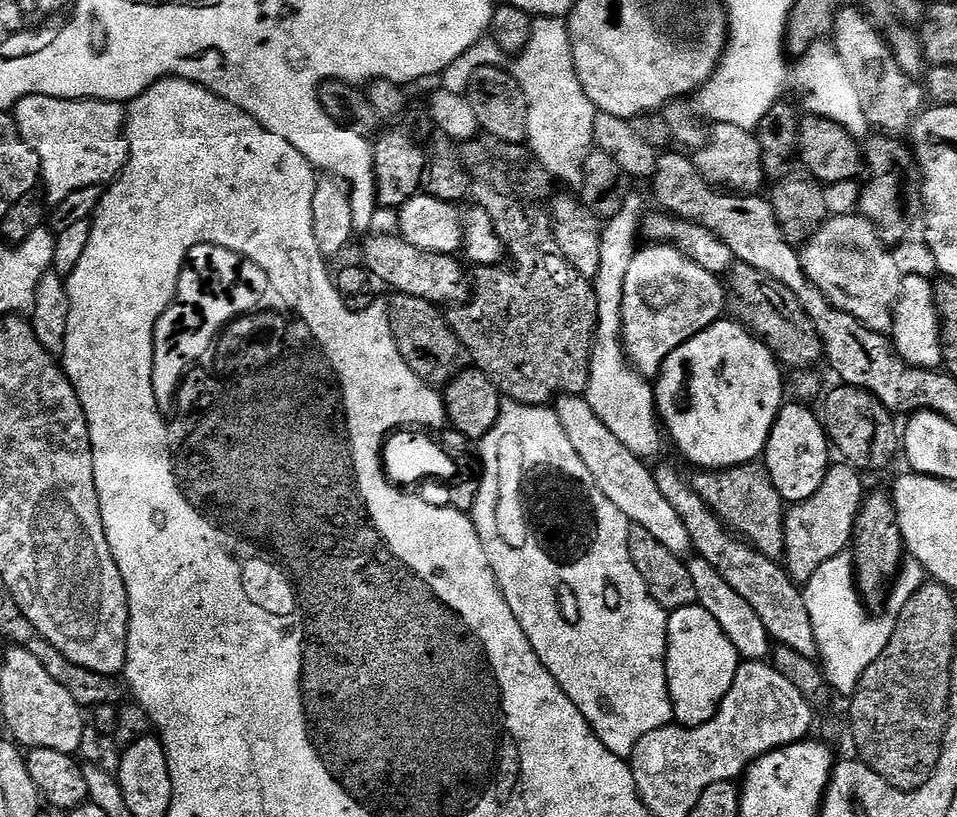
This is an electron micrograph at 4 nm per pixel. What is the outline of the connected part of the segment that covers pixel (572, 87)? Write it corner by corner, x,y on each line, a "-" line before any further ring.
560,18
537,19
532,26
530,42
525,46
524,51
515,57
515,60
514,75
520,83
520,89
528,107
527,147
535,160
548,171
553,181
561,180
562,183
572,187
569,189
579,189
584,177
584,163
594,150
592,134
598,113
590,98
586,98
586,90
582,90
582,82
576,73
567,23

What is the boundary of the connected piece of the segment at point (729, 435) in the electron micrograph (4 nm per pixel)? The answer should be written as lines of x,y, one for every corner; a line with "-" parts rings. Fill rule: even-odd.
721,318
702,330
690,342
678,346
666,358
654,384
656,406
663,427
672,435
680,452
700,470
733,468
759,461
768,445
768,435
776,416
785,403
781,365
764,341
753,336
743,324
732,318

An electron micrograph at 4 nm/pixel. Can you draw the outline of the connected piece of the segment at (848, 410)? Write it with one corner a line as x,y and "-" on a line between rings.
841,383
839,385
840,388
836,388
833,390
832,393
829,394
828,397
824,400
824,412
822,411
822,423
824,425
824,431
828,433
828,438
833,449
836,448
838,451
841,452
843,459
847,461
847,463
855,466
857,469
865,470
864,468
869,468
870,471
876,472
879,468
884,468
887,466
888,463
891,462
895,456
898,456
898,453
901,451
902,448
902,440
901,437
898,435
898,424
896,428
896,424
894,421
893,413
889,412
886,406
882,406
882,402
878,402
878,398
874,398
867,392
866,390
862,390
861,388
852,388
850,385

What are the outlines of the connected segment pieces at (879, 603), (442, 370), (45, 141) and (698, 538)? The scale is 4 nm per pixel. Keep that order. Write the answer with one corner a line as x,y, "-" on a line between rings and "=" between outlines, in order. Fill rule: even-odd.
869,491
856,519
854,533
855,559
858,561
858,591
860,599
869,609
883,609
890,595
890,585
900,575
906,560
906,549
902,530
898,524
898,514
892,505
892,497
887,491
=
407,297
408,308
396,308
390,312
392,332
396,335
396,345
402,354
406,367
414,370
418,378
422,378
427,384
433,386
446,386
453,378
473,363
472,355
466,350
466,346
454,334
447,315
437,305
426,302
422,298
=
27,96
14,106
16,130
28,145
37,165
42,184
48,187
49,201
66,198
74,190
107,185
119,177
126,159
126,112
110,100
63,100
61,96
=
664,464
654,472
658,490
662,490
662,498
678,510
678,518
686,526
686,534
690,534
695,555
700,555
714,571
719,579
729,584
734,591
750,606
754,606
754,614
762,618
762,626
766,626
769,637
779,647
798,650
802,658
816,660
820,655
818,642
814,638
814,626
810,622
810,610
806,610
806,602
801,585
788,574
787,568
777,561
766,558
757,552
751,544
737,538
716,515
702,502
700,495
693,490
687,479
683,480
670,465

